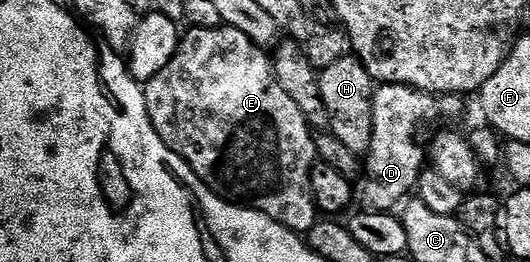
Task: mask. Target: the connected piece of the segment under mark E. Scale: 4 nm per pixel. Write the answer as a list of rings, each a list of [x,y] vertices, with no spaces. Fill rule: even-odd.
[[[222,24],[215,28],[199,28],[198,30],[189,28],[186,31],[186,34],[184,31],[180,35],[177,54],[169,61],[167,68],[163,68],[163,72],[156,74],[150,82],[144,83],[143,86],[147,100],[147,112],[151,116],[151,124],[155,128],[155,132],[159,132],[163,144],[167,144],[167,148],[171,148],[171,152],[175,152],[183,159],[195,172],[195,176],[199,176],[199,180],[208,184],[216,194],[224,196],[230,202],[263,212],[267,216],[271,216],[271,220],[283,224],[289,230],[294,230],[296,234],[308,235],[310,228],[319,221],[315,196],[311,192],[311,172],[319,161],[317,144],[311,133],[309,121],[303,116],[303,112],[299,112],[295,100],[291,100],[291,96],[287,96],[287,92],[283,92],[283,88],[279,88],[279,80],[273,75],[270,55],[257,47],[246,34],[239,32],[233,26]]]

